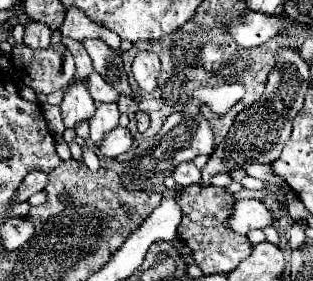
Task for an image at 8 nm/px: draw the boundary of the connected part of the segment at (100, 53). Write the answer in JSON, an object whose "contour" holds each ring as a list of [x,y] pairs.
{"contour":[[[91,38],[91,40],[83,40],[85,50],[89,52],[91,60],[93,60],[93,68],[97,74],[101,74],[101,78],[117,92],[117,94],[125,94],[131,96],[135,102],[141,102],[141,96],[133,96],[125,68],[123,68],[123,60],[101,40]]]}

